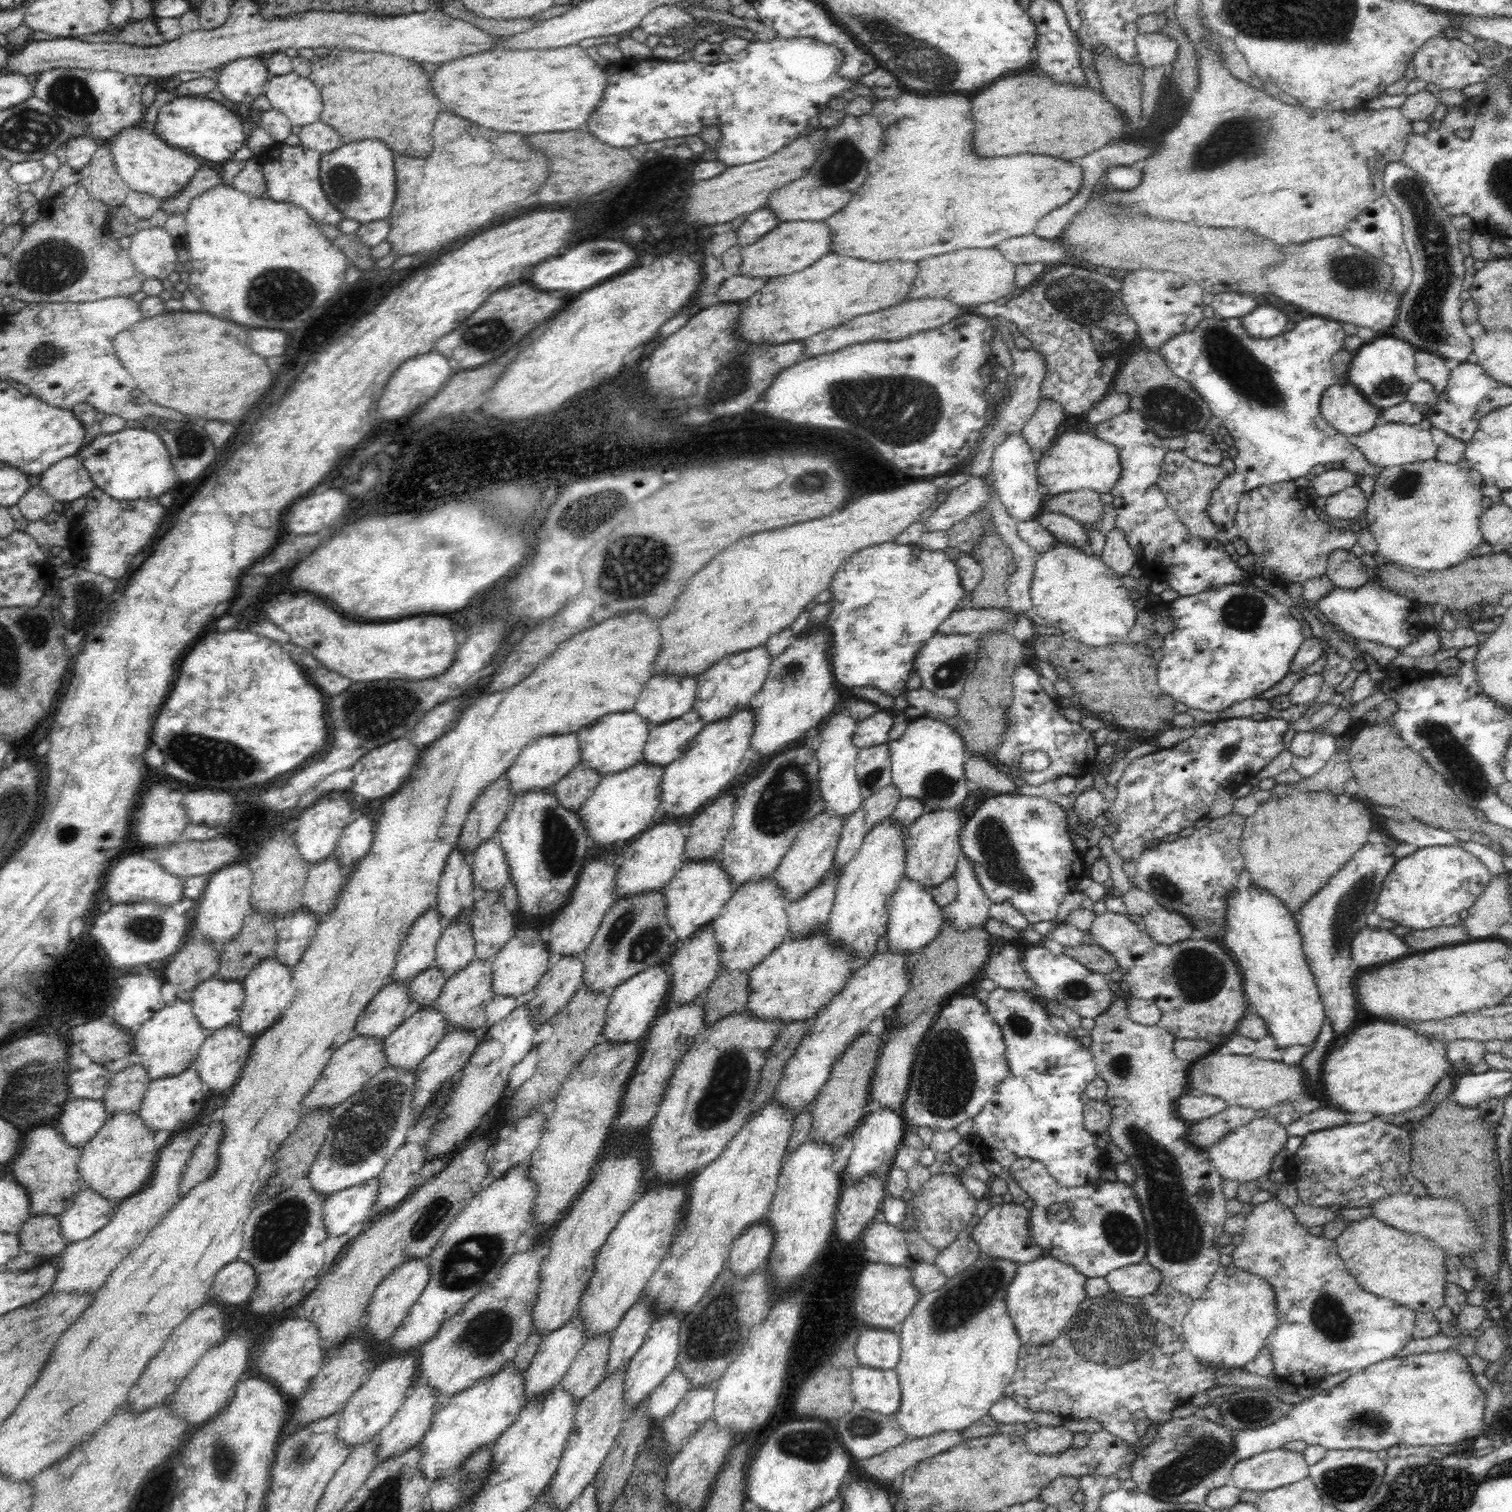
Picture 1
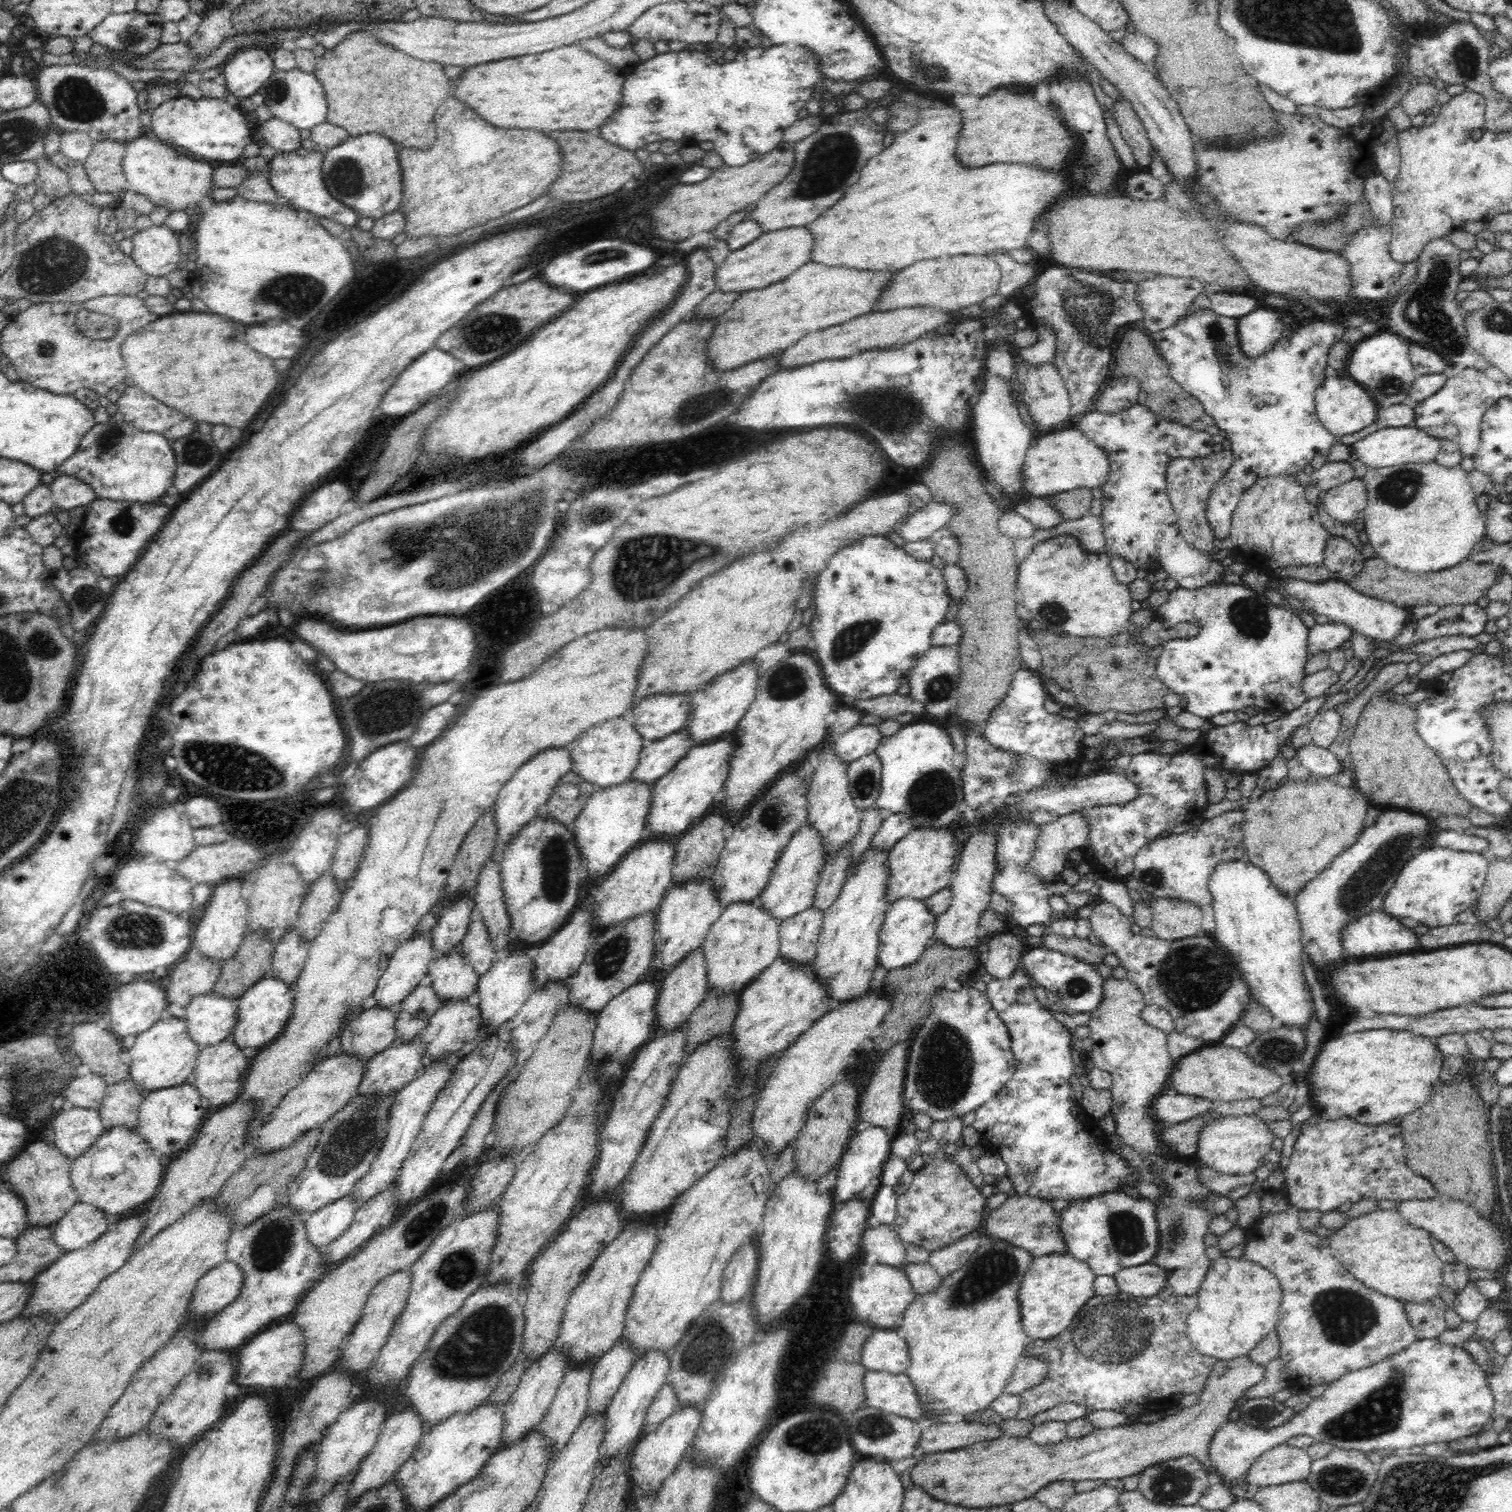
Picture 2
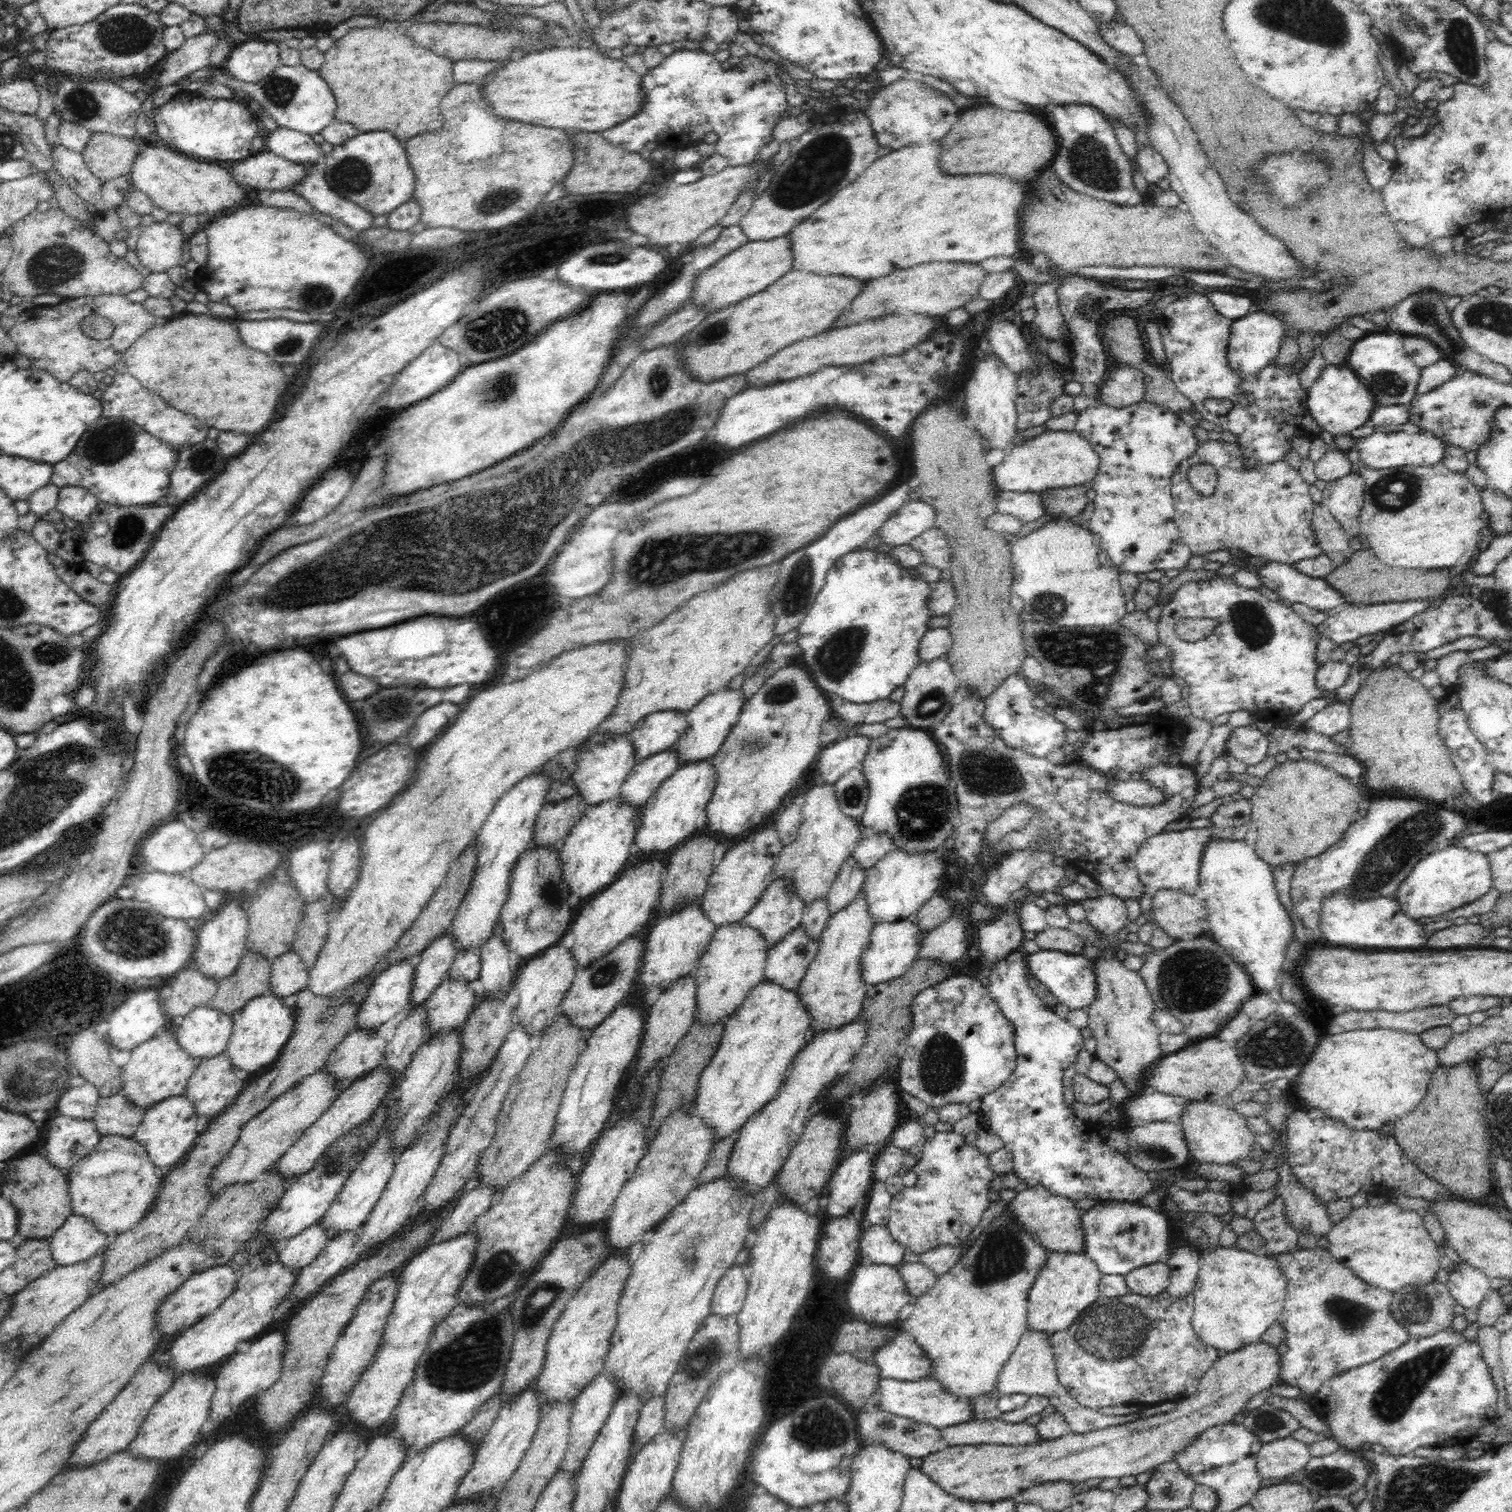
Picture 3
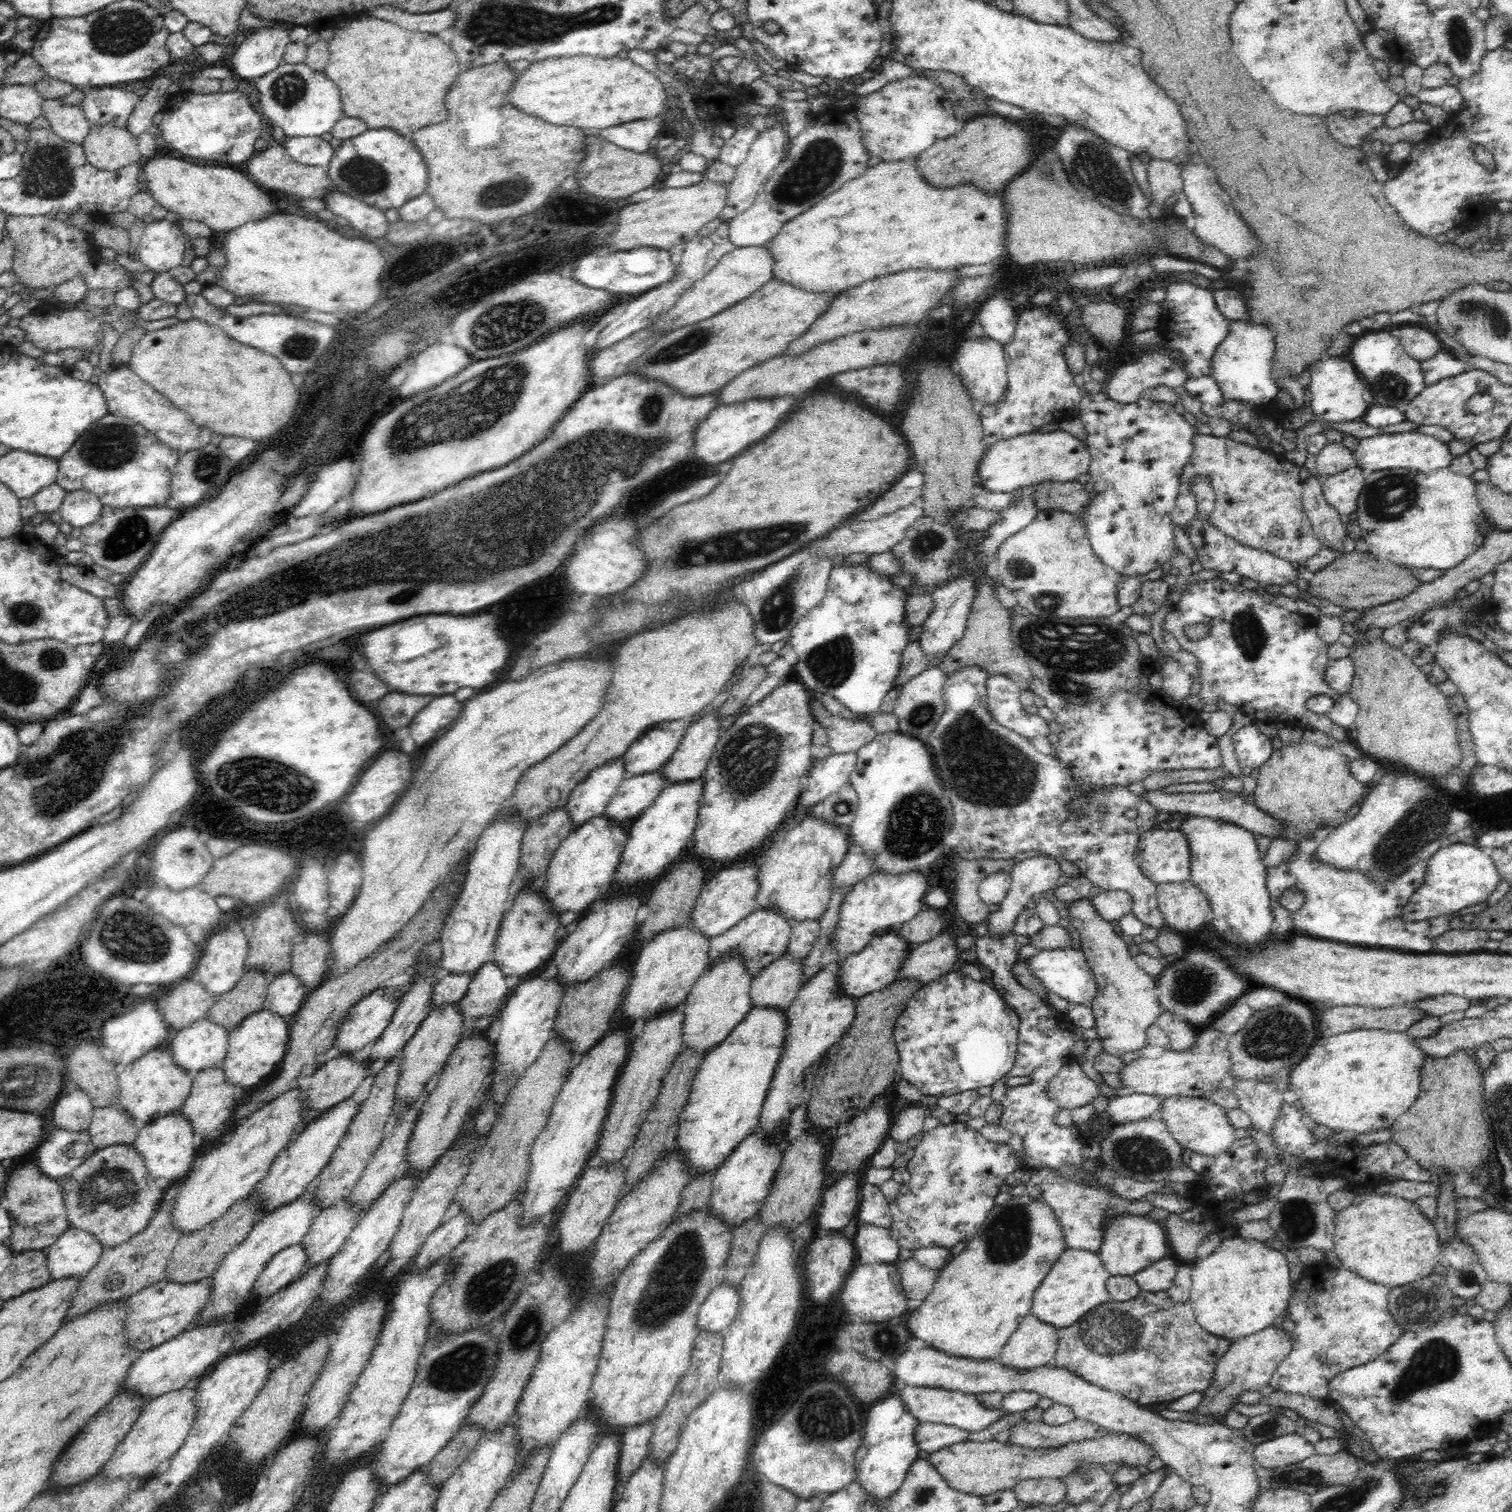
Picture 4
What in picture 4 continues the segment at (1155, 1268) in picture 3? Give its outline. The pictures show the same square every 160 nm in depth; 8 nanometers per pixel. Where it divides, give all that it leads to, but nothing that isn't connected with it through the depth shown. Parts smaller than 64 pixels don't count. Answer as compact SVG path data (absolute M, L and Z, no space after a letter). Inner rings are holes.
M1166 1256L1147 1266L1145 1270L1138 1272L1132 1278L1143 1292L1168 1291L1173 1286L1177 1274L1179 1262Z

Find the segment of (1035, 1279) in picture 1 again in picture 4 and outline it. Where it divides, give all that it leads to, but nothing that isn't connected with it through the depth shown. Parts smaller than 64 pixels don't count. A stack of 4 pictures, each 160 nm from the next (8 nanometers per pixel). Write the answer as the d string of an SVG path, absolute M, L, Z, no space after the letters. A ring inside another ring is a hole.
M1067 1248L1056 1259L1048 1276L1033 1295L1030 1313L1058 1330L1072 1326L1096 1306L1111 1301L1107 1290L1110 1278L1111 1275L1104 1269L1098 1253Z

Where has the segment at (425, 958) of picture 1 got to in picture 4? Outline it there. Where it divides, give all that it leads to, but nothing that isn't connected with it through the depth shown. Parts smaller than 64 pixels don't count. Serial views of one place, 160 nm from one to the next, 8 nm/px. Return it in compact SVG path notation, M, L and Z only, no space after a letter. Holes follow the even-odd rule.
M384 987L373 990L348 1010L332 1047L339 1046L340 1055L352 1055L368 1042L376 1042L390 1024L399 1003Z

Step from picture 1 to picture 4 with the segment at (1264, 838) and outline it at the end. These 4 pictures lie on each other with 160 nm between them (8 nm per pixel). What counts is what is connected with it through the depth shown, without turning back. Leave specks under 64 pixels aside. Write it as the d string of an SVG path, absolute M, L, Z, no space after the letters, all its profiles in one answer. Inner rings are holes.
M1300 741L1284 744L1259 766L1259 779L1253 804L1264 813L1284 823L1284 831L1294 832L1297 842L1314 839L1318 830L1331 831L1346 821L1346 814L1364 800L1364 783L1356 780L1342 751Z

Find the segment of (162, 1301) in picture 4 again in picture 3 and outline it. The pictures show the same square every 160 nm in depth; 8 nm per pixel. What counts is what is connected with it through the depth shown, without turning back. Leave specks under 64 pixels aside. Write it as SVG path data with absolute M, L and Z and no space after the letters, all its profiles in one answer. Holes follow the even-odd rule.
M230 1263L213 1266L210 1270L195 1273L176 1292L170 1292L171 1296L158 1306L158 1312L156 1312L156 1318L154 1318L156 1319L156 1329L162 1335L170 1336L179 1330L196 1324L222 1305L226 1298L230 1297L230 1294L236 1290L238 1280L238 1271Z

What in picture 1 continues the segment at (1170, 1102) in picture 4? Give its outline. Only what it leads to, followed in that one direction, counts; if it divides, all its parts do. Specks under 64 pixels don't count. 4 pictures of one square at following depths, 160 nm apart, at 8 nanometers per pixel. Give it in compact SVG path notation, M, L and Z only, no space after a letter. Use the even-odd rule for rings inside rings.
M1271 1116L1254 1118L1252 1122L1228 1132L1224 1138L1220 1138L1216 1144L1204 1148L1210 1162L1216 1167L1216 1172L1225 1179L1238 1182L1250 1182L1271 1172L1274 1156L1286 1146L1286 1140L1290 1138L1286 1127Z

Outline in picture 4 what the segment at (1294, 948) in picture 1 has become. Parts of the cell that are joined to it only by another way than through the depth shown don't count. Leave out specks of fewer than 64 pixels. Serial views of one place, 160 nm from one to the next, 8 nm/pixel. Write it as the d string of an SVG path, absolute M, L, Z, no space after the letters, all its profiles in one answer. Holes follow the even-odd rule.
M1204 816L1186 818L1178 828L1187 838L1191 854L1191 881L1206 893L1213 912L1210 927L1222 941L1240 949L1260 949L1273 939L1274 914L1270 907L1270 894L1266 887L1267 866L1257 849L1255 835L1233 823Z

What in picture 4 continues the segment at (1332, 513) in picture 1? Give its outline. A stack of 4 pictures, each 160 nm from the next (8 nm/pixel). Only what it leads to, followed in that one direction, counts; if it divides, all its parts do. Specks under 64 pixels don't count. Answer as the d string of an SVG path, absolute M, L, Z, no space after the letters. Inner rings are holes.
M1356 466L1332 476L1321 477L1323 495L1327 503L1340 515L1356 512L1366 475L1363 469Z

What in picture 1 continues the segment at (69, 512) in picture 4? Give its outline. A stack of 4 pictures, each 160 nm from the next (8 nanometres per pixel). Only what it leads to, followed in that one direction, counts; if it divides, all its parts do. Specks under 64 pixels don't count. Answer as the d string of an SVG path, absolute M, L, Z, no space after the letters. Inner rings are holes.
M80 449L70 458L60 460L39 475L39 486L62 503L72 502L95 486L90 473L82 465Z

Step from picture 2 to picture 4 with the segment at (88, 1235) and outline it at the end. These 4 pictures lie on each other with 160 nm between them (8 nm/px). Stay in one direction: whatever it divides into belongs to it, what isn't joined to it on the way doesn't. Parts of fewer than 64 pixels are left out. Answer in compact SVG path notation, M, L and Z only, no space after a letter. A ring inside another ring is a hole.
M72 1225L44 1249L52 1280L82 1280L96 1266L104 1248L96 1235Z

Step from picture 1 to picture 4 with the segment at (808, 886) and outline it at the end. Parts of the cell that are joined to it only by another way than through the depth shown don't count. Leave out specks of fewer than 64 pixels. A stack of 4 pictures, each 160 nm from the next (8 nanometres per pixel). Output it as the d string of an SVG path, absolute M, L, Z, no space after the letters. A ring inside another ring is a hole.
M757 908L744 920L738 922L736 926L732 926L731 930L710 940L708 964L724 955L738 953L744 959L744 967L746 967L746 971L750 973L750 977L753 979L765 966L786 953L790 936L791 924L788 923L788 919L784 915L780 915L778 911Z

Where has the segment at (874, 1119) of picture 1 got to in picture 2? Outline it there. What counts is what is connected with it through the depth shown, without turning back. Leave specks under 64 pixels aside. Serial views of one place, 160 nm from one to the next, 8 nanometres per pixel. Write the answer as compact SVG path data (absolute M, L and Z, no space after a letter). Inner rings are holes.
M860 1126L848 1141L845 1153L837 1168L836 1185L832 1188L832 1195L835 1207L840 1206L844 1201L854 1198L861 1190L864 1190L872 1178L880 1178L883 1171L883 1164L891 1154L892 1140L897 1132L886 1129L882 1126Z

